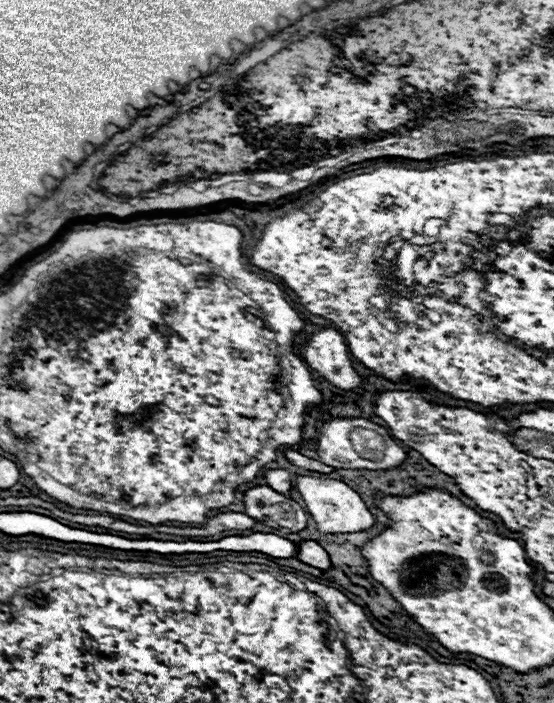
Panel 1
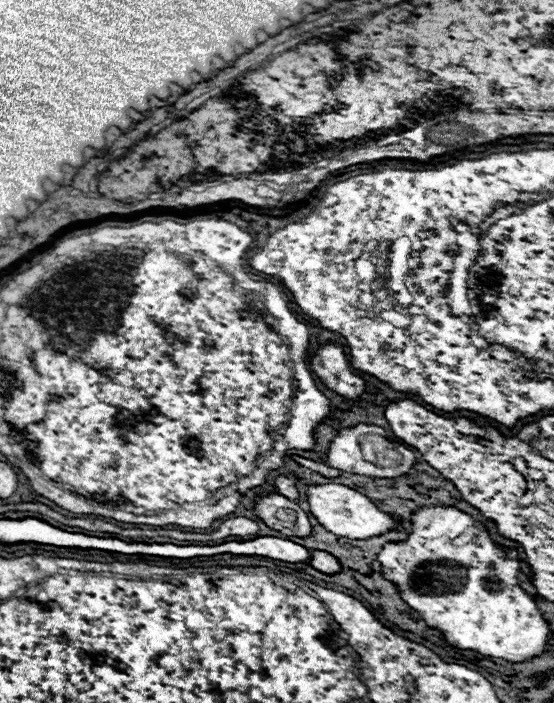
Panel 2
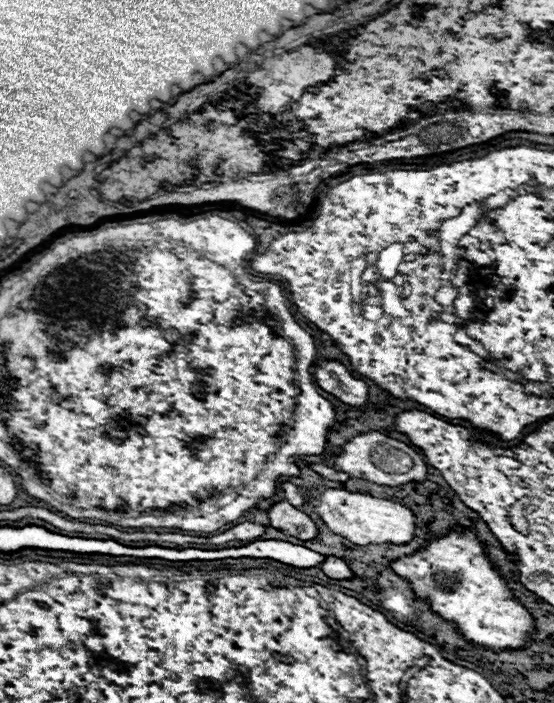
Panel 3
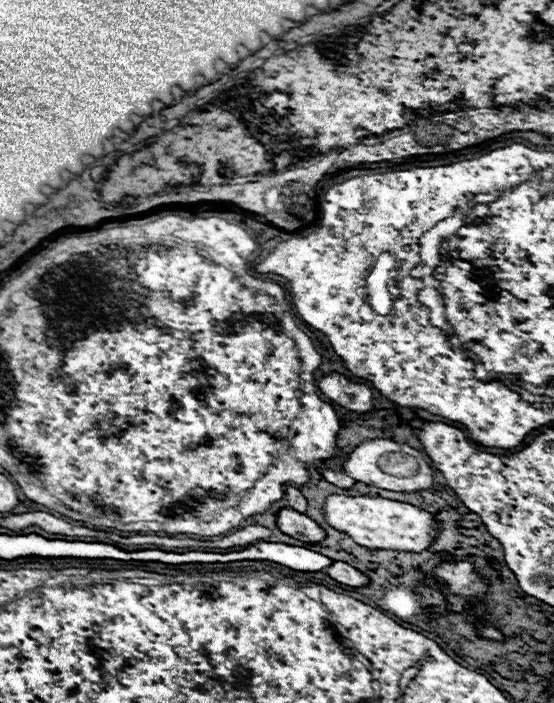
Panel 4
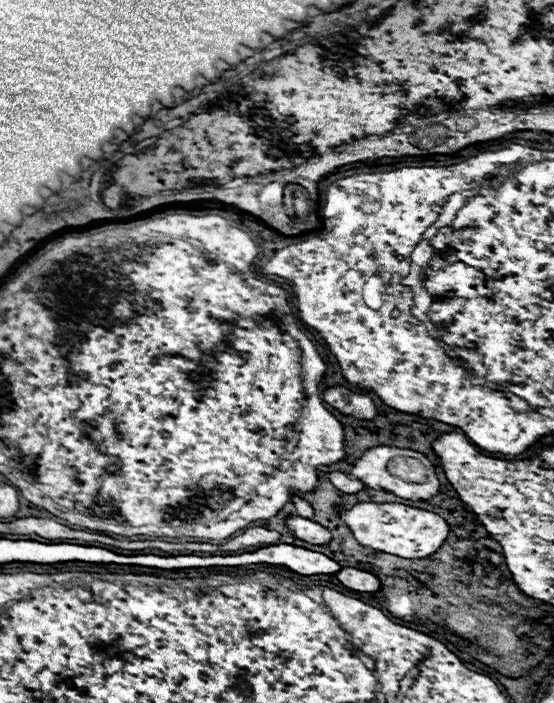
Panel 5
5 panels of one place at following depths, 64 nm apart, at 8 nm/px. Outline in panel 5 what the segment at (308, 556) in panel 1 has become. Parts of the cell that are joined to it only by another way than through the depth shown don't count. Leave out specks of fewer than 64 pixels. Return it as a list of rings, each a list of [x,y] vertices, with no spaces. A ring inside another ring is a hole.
[[[350,566],[340,568],[340,572],[336,572],[336,578],[338,578],[346,588],[356,590],[356,592],[376,592],[378,586],[380,586],[378,578],[374,578],[374,576],[368,574],[368,572],[350,568]]]

